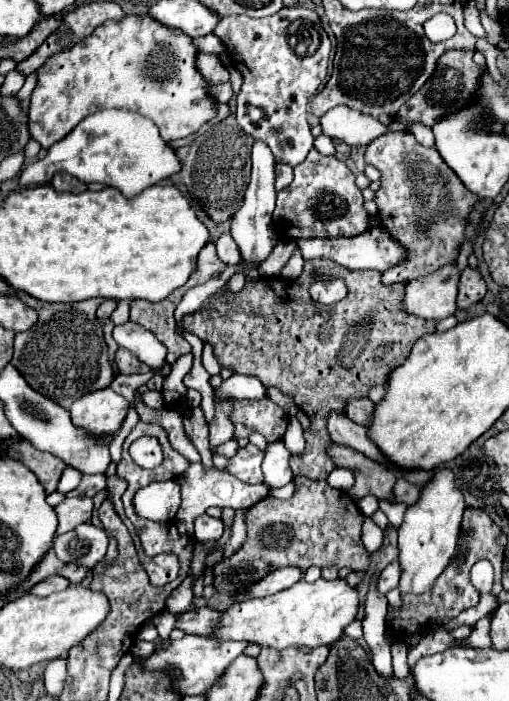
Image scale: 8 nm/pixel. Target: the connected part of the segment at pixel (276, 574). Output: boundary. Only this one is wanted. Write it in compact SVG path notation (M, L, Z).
M286 566L286 568L278 568L274 572L270 572L268 576L264 576L262 580L258 580L256 584L252 584L252 588L246 588L246 592L236 592L232 598L236 602L248 600L248 598L258 598L258 596L268 596L268 594L276 594L284 588L290 588L292 584L296 584L302 578L302 570L294 568L294 566Z

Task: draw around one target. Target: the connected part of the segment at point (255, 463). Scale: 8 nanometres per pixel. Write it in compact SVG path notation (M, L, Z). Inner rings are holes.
M248 444L245 447L239 448L235 456L229 459L226 470L240 478L242 482L250 482L250 484L258 484L262 482L262 464L264 452L259 450L253 444ZM234 464L234 466L232 466Z

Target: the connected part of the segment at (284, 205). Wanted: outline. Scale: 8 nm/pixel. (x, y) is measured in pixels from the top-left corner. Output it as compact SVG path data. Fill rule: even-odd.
M312 148L302 164L294 168L294 180L278 192L274 208L274 227L291 240L358 236L368 230L368 212L362 208L362 192L354 184L354 174L336 156L324 156Z

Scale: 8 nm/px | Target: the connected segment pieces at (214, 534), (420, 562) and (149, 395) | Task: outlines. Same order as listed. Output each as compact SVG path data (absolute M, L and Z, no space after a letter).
M208 514L200 516L196 520L196 532L194 532L194 538L198 542L208 542L208 540L218 540L224 532L224 526L220 524L218 518L212 518Z
M440 468L434 472L434 480L430 480L422 490L416 504L406 508L404 522L398 530L398 546L400 546L400 592L422 594L430 590L434 580L444 572L452 554L456 552L460 538L460 522L466 510L466 502L462 492L456 486L454 472L448 468Z
M148 390L148 392L140 394L140 400L142 400L148 408L162 408L162 406L164 406L164 402L162 402L162 392L152 392L152 390Z

